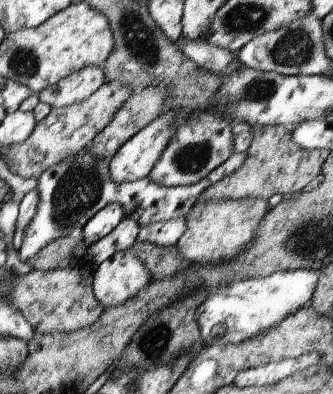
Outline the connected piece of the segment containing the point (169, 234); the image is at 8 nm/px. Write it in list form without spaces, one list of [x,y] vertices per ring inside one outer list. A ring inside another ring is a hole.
[[[181,216],[181,218],[156,222],[149,226],[140,226],[137,241],[153,242],[163,247],[175,246],[185,230],[187,230],[187,222],[185,222],[185,217]]]

